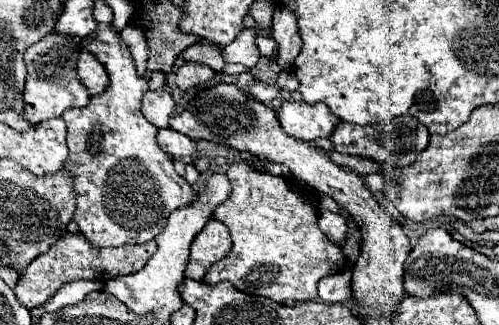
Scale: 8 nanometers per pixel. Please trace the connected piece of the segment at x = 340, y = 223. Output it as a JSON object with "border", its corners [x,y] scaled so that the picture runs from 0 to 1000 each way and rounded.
{"border":[[[641,652],[641,671],[637,671],[637,695],[641,708],[653,720],[653,732],[669,751],[677,745],[689,745],[689,720],[693,720],[693,677],[681,665],[681,658],[669,658],[669,652]]]}

